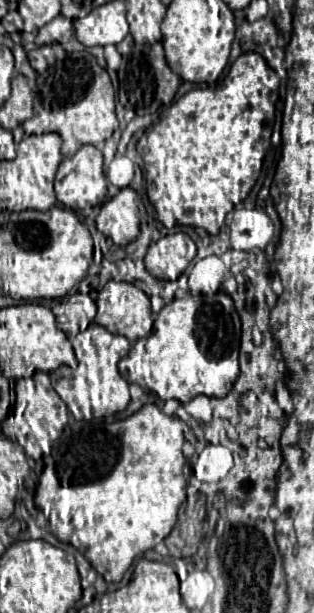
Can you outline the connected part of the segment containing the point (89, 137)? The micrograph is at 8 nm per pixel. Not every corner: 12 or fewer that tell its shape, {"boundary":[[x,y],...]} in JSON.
{"boundary":[[87,52],[37,78],[26,136],[63,140],[63,156],[111,138],[115,90]]}

